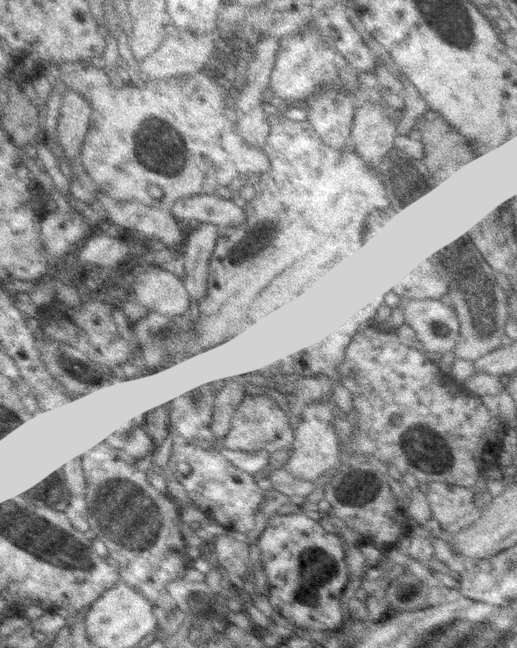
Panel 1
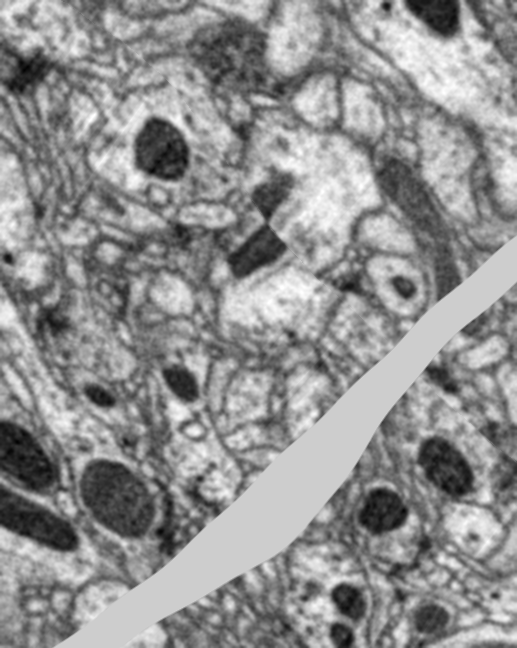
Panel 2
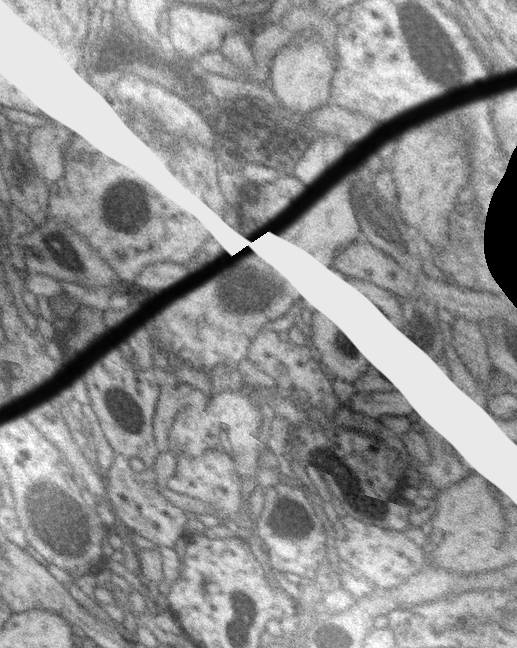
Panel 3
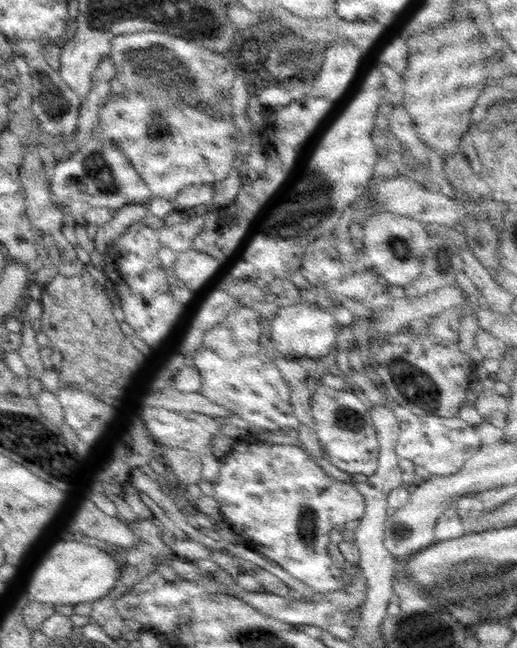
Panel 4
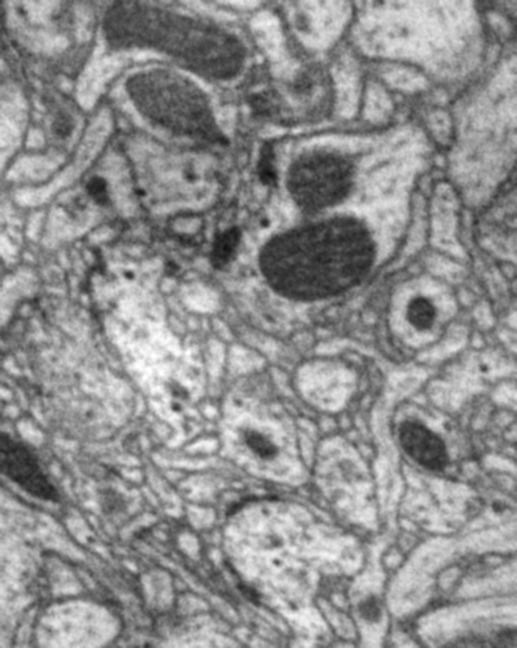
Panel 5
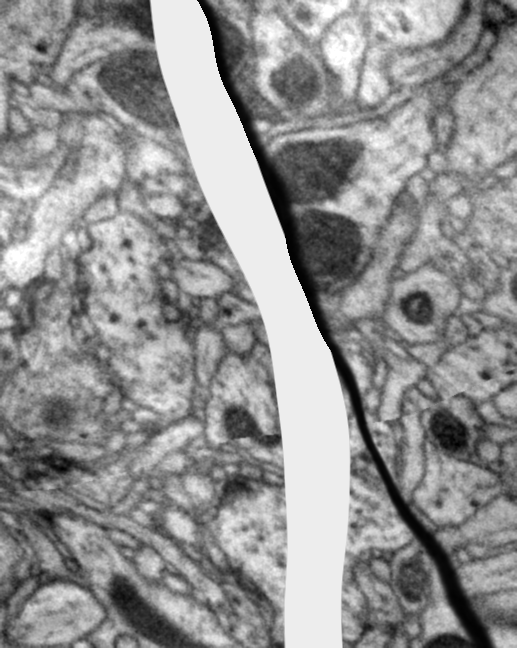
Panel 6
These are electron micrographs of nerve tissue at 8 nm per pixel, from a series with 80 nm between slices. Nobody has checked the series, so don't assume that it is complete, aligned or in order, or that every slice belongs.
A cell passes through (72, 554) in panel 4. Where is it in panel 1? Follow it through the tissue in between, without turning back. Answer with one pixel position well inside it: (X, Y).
(119, 619)

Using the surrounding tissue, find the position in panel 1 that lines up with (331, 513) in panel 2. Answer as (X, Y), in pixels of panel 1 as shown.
(305, 486)

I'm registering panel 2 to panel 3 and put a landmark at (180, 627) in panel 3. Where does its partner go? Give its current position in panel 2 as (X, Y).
(281, 631)

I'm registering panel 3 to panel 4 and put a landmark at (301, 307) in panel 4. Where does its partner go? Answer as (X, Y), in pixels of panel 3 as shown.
(238, 389)

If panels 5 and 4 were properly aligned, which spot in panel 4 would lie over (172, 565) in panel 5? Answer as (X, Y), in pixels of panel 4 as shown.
(155, 510)

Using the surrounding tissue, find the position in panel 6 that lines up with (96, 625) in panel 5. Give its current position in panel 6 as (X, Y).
(87, 609)

